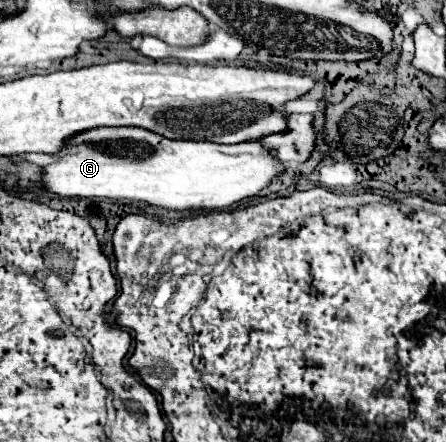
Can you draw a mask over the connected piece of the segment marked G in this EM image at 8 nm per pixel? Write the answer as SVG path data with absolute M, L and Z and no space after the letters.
M96 128L70 138L68 146L60 152L60 160L46 166L42 186L62 198L110 198L118 202L146 202L164 210L222 210L236 202L258 196L260 190L270 186L286 172L280 162L264 144L212 144L194 140L168 140L140 128Z

